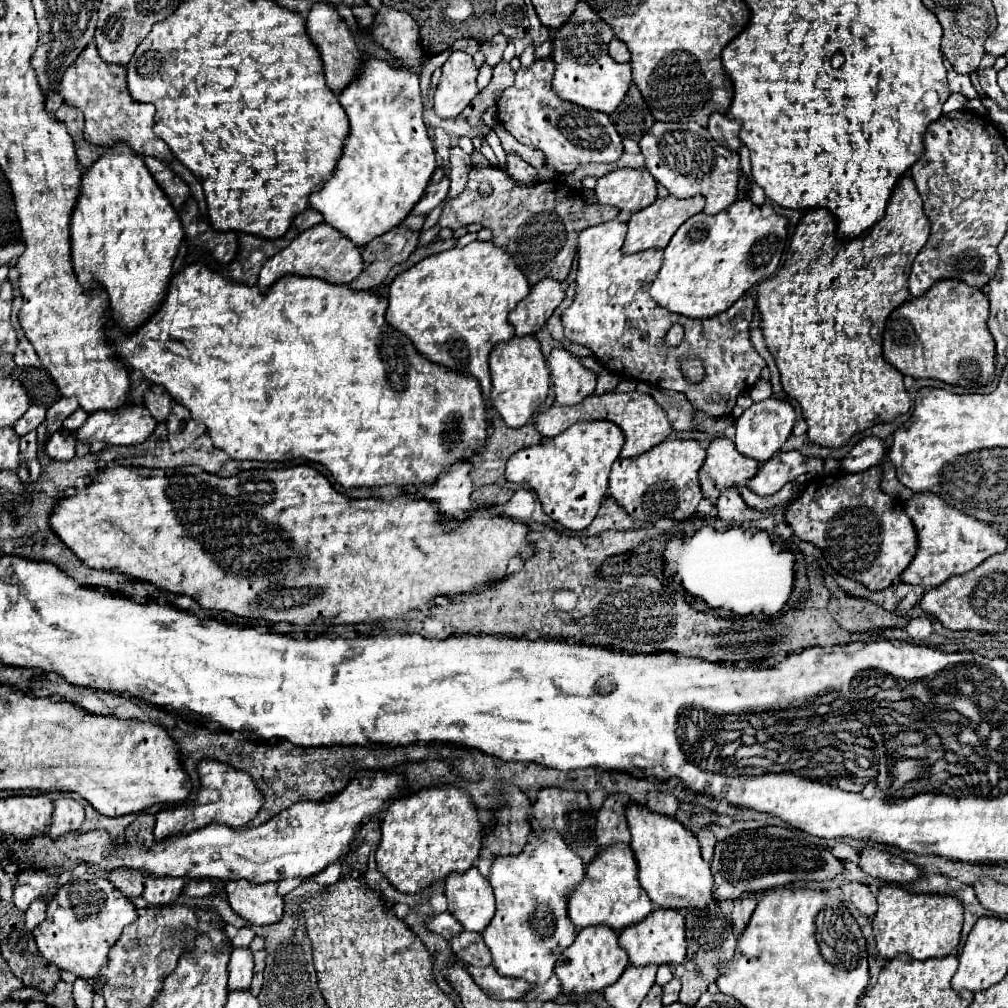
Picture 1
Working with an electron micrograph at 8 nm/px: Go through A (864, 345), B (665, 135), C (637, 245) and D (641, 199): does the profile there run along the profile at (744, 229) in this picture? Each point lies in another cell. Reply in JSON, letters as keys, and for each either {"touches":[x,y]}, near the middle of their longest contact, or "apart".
{"A":{"touches":[770,276]},"B":{"touches":[719,211]},"C":{"touches":[681,225]},"D":"apart"}

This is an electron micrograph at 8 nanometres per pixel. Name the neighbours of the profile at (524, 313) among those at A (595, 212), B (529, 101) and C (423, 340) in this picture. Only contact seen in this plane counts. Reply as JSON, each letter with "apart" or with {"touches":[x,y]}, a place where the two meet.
{"A":{"touches":[548,277]},"B":"apart","C":{"touches":[514,308]}}

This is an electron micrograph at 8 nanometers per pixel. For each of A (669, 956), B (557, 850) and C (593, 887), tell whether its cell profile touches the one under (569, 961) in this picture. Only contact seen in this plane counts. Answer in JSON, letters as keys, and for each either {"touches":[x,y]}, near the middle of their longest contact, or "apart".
{"A":{"touches":[623,949]},"B":{"touches":[566,948]},"C":{"touches":[597,925]}}

